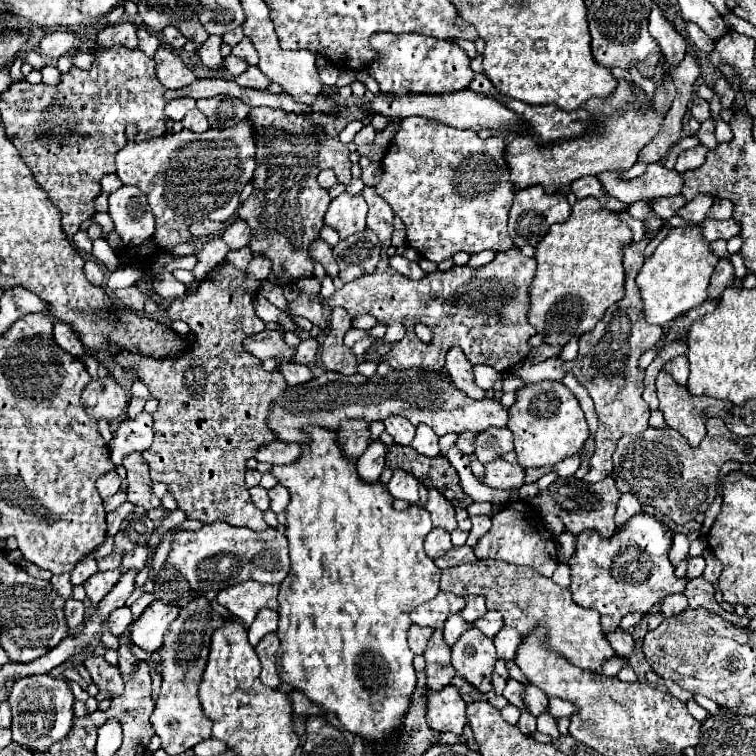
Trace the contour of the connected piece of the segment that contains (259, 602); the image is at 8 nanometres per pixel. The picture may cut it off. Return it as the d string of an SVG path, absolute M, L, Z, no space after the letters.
M247 581L247 583L239 583L235 587L227 587L219 591L217 603L223 605L233 617L241 619L243 625L249 627L259 609L263 607L279 609L277 593L279 593L277 585L263 585L257 581Z

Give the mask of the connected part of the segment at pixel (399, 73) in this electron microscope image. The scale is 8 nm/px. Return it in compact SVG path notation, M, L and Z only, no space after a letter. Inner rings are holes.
M375 33L371 37L371 47L377 49L379 59L367 69L369 75L379 83L381 93L407 95L407 93L427 93L443 95L469 89L475 73L469 65L469 57L461 47L449 41L431 39L417 33Z

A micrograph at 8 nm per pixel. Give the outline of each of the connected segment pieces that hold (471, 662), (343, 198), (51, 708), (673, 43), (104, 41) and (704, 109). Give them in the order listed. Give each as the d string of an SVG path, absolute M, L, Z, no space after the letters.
M469 629L453 647L453 667L475 689L487 693L493 689L491 675L495 669L495 645L479 629Z
M341 193L337 199L331 201L325 213L325 223L333 227L341 239L347 239L349 235L365 229L365 217L367 217L367 203L363 195Z
M51 675L27 677L17 681L9 695L9 705L13 713L13 741L27 745L31 749L47 749L51 743L61 741L73 727L73 693L63 679L55 679Z
M657 3L651 5L651 15L649 15L649 33L651 37L657 39L663 57L667 57L667 61L671 61L671 65L679 63L685 57L687 51L687 41L683 39L681 33L677 33L677 29L665 19L663 11L659 9Z
M121 21L117 25L105 27L99 33L97 43L103 45L103 47L119 43L119 45L125 45L129 49L137 49L137 27L133 23L129 23L129 21Z
M697 97L691 105L691 117L695 117L697 121L705 121L711 117L711 111L709 111L709 103L701 97Z

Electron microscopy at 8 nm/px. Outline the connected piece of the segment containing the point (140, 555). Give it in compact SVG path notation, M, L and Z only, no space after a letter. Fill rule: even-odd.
M137 547L131 553L127 553L123 557L121 569L133 569L133 571L141 571L145 567L145 559L147 559L147 547Z

